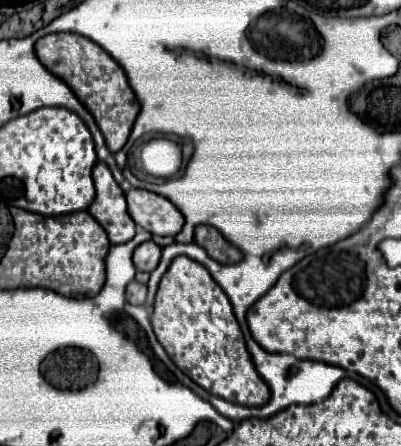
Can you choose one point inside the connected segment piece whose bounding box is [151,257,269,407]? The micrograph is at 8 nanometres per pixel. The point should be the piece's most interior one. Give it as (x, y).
(192, 317)

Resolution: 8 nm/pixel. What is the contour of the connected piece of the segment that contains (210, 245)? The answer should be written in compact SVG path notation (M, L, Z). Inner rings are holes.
M195 227L195 243L207 251L207 255L219 263L239 263L241 251L235 249L215 227Z

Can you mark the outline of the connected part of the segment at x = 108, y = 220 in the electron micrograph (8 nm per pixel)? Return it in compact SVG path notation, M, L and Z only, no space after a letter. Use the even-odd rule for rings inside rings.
M95 163L93 167L93 183L95 199L89 207L89 213L107 231L113 245L127 243L135 237L137 225L127 213L127 203L121 187L115 183L111 171L103 163Z

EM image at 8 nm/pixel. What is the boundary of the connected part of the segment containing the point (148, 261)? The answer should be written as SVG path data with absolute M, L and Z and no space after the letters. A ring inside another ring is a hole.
M145 241L133 251L133 263L137 271L151 273L159 265L159 259L161 259L161 247L153 241Z

